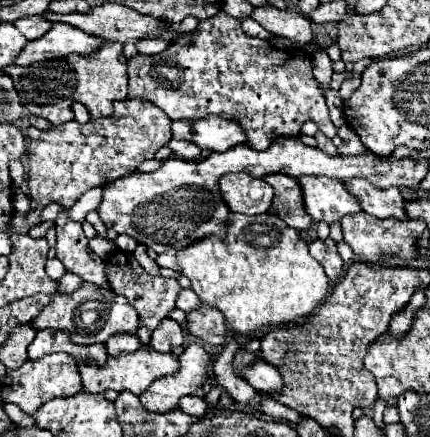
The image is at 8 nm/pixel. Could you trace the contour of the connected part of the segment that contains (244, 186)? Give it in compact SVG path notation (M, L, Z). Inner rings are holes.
M226 173L218 181L220 195L230 211L244 215L266 213L272 205L272 187L248 173Z

